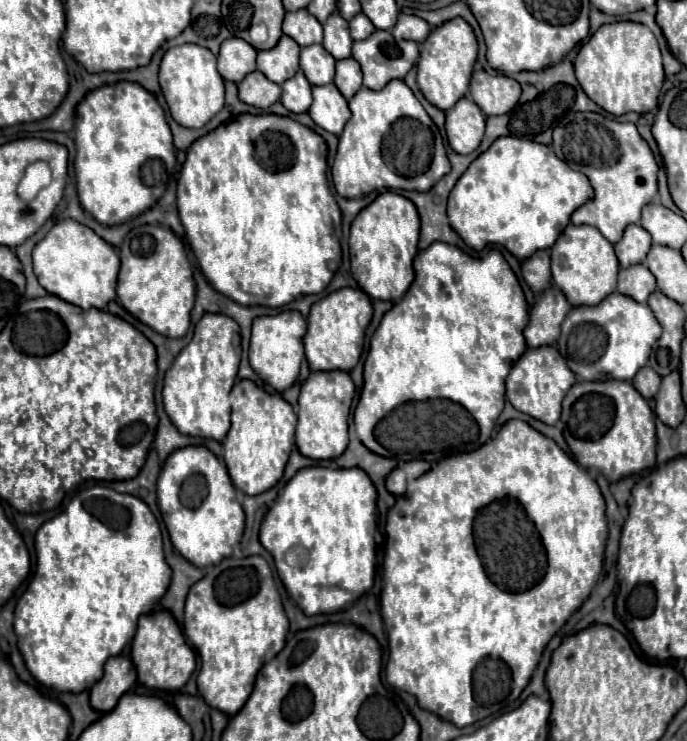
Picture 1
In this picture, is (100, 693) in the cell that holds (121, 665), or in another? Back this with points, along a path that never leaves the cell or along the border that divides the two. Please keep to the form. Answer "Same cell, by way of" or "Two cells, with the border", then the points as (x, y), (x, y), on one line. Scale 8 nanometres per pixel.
Same cell, by way of (111, 681)

